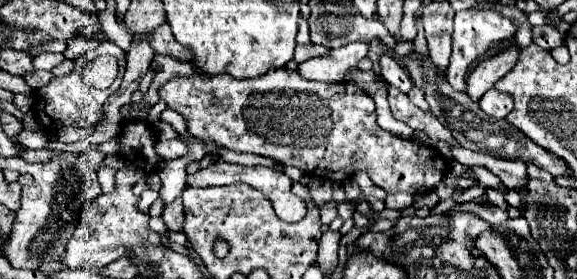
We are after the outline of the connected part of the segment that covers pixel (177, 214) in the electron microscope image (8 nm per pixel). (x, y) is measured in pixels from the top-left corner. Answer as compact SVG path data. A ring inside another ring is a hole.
M173 200L171 204L165 204L163 220L165 220L169 230L181 230L181 224L183 224L183 204L179 200Z

